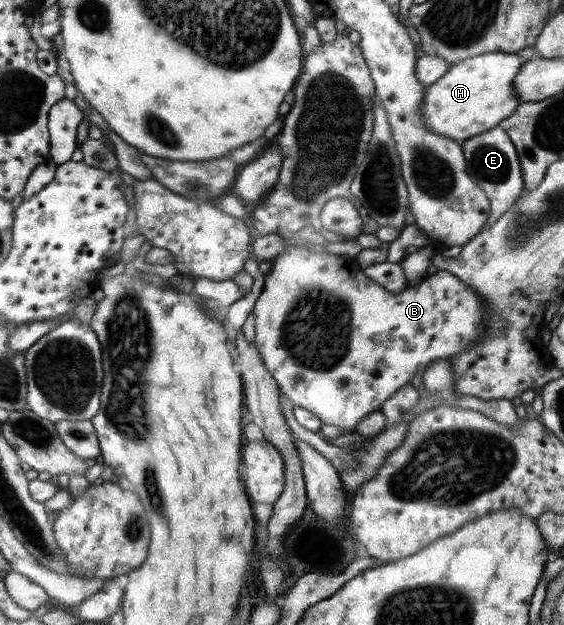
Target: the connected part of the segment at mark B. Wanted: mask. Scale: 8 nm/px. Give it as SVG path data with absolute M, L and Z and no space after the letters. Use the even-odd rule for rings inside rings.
M291 247L287 252L283 252L283 254L279 254L274 259L270 260L271 268L269 273L264 276L264 287L263 290L260 292L260 295L257 297L256 303L254 304L254 309L252 310L254 317L255 317L255 344L254 346L257 348L257 351L260 352L261 359L263 360L263 364L268 372L271 374L272 378L275 380L279 390L283 393L289 400L290 403L294 407L299 407L303 410L309 410L309 413L315 414L319 420L321 420L322 424L325 425L333 425L339 426L339 428L353 428L353 433L355 433L354 428L357 427L357 424L363 420L363 418L367 417L367 414L371 414L373 412L377 412L381 410L381 405L392 396L392 394L397 393L397 390L400 390L405 384L409 384L411 380L415 377L418 373L424 373L427 369L427 366L431 362L434 362L438 359L445 359L450 360L453 356L457 356L459 354L463 354L463 351L469 351L469 348L473 348L473 346L477 346L479 341L484 339L486 335L486 330L488 326L486 326L486 318L488 317L488 312L486 312L486 302L480 297L480 294L477 294L470 286L467 286L464 282L461 282L461 279L457 278L454 274L451 274L448 270L438 270L433 275L428 275L421 284L417 286L408 286L405 290L398 292L397 294L393 294L388 290L385 290L384 286L379 286L376 282L373 282L373 279L365 276L365 273L362 271L362 268L357 265L356 258L351 256L341 256L331 253L320 253L320 252L313 252L303 247ZM381 334L385 334L387 338L389 338L386 342L377 343L373 338L375 336L381 336Z

